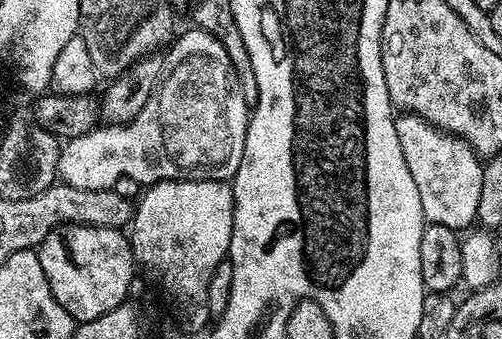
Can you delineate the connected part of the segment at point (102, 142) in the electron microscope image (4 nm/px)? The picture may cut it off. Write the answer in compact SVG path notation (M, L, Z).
M190 29L176 36L168 48L169 55L164 56L165 70L161 72L161 80L157 87L151 93L147 105L130 123L120 125L98 125L92 131L83 133L83 137L75 137L68 140L61 147L61 156L58 158L57 175L60 182L71 185L75 189L87 189L88 191L108 191L112 189L119 177L133 177L141 185L152 185L155 183L166 183L169 179L219 179L222 181L232 180L233 174L239 169L239 161L243 161L243 145L247 137L249 128L249 117L251 109L243 101L243 92L240 89L239 81L236 80L235 69L232 68L231 59L227 55L227 49L224 48L215 36L211 33L198 29Z

